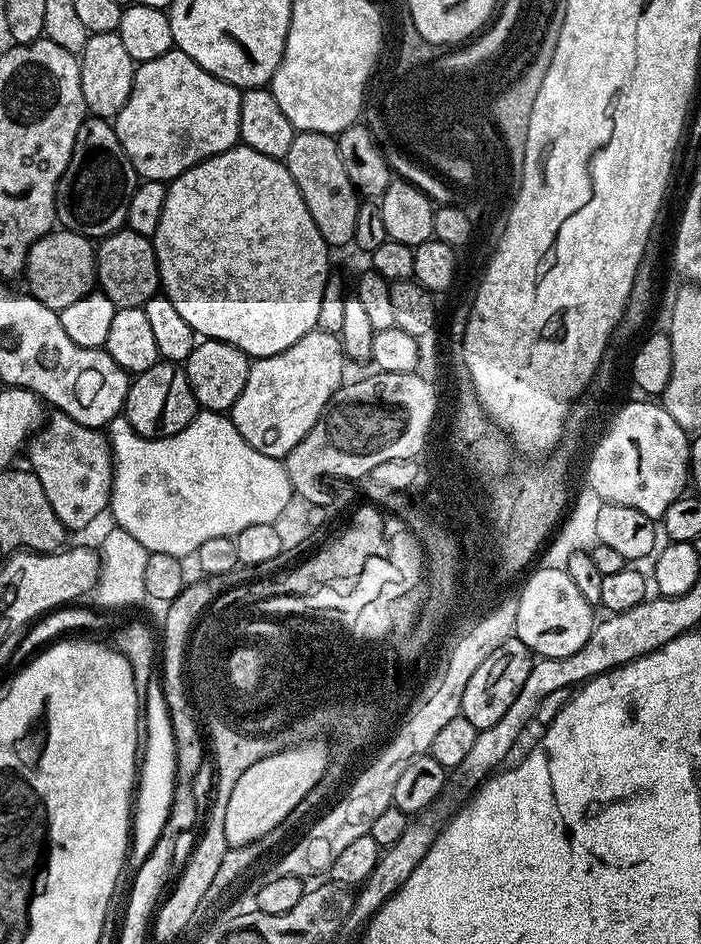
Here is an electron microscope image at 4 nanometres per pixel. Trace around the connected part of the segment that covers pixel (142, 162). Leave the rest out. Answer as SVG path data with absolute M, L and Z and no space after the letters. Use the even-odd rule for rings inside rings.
M177 50L162 54L162 58L154 58L154 62L139 69L130 102L126 102L114 118L116 133L118 138L122 138L128 157L145 181L171 186L186 173L240 144L240 98L241 93L237 89L214 78L214 74L206 71L188 52Z

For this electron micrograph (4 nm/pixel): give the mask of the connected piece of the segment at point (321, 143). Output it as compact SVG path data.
M309 132L297 135L294 150L288 155L286 162L294 170L294 178L298 178L298 186L302 186L306 206L310 206L310 214L314 214L318 222L318 230L322 238L326 238L328 247L333 250L355 249L358 238L358 217L365 197L350 178L343 139L330 134Z

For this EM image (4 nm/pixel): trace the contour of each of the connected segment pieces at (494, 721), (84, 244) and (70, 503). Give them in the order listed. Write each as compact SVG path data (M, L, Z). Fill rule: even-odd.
M511 638L503 642L470 678L464 696L463 719L468 720L470 726L477 728L481 734L492 732L494 726L500 725L510 715L510 710L518 706L518 698L522 698L526 685L530 683L530 677L541 662L536 652L530 650L530 646L526 646L523 640Z
M53 230L30 242L22 269L22 283L27 292L51 312L63 314L74 306L74 302L82 302L82 298L93 291L95 282L94 252L84 237Z
M47 407L44 411L44 418L39 422L38 425L35 426L34 429L29 429L23 444L18 452L18 460L20 456L20 460L22 463L23 471L27 472L29 476L35 478L38 482L38 486L42 486L42 494L46 498L46 506L50 506L50 514L54 514L54 518L58 522L61 531L68 535L68 532L72 536L80 536L76 538L88 538L92 531L95 530L96 527L99 526L100 523L103 522L104 519L109 515L110 517L116 511L116 502L117 502L117 494L120 488L120 477L122 475L122 462L118 457L118 452L116 452L112 446L112 442L110 440L111 433L106 430L101 430L98 428L87 428L86 426L82 426L78 422L74 422L74 418L70 418L70 414L66 414L62 410L58 410L57 408Z

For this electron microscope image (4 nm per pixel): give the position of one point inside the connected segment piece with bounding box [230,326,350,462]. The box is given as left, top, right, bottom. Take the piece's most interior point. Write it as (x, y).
(286, 395)

